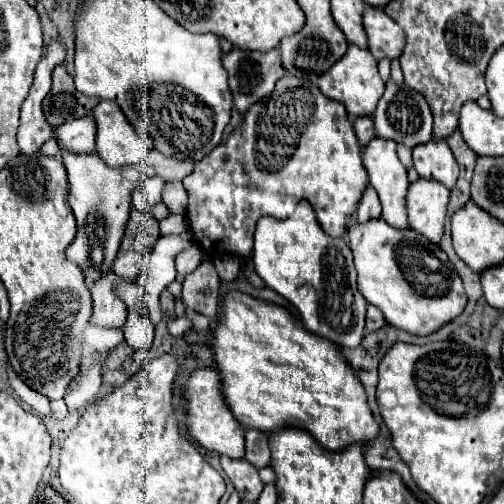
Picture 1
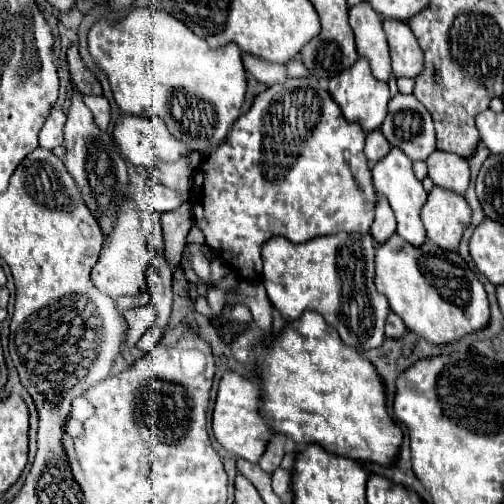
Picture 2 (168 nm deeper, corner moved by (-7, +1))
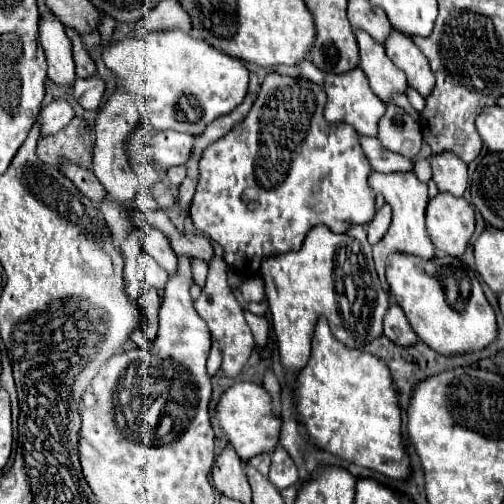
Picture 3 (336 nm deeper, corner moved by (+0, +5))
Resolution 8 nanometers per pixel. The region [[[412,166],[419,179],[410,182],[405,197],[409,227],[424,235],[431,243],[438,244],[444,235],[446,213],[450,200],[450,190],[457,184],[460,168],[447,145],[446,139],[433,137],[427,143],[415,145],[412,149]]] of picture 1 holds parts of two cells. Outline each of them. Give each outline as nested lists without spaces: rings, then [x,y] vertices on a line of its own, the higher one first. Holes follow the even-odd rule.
[[[433,137],[412,149],[412,166],[419,178],[432,179],[452,190],[457,184],[460,168],[446,139]]]
[[[423,177],[410,182],[405,197],[409,227],[438,244],[444,235],[450,189]]]

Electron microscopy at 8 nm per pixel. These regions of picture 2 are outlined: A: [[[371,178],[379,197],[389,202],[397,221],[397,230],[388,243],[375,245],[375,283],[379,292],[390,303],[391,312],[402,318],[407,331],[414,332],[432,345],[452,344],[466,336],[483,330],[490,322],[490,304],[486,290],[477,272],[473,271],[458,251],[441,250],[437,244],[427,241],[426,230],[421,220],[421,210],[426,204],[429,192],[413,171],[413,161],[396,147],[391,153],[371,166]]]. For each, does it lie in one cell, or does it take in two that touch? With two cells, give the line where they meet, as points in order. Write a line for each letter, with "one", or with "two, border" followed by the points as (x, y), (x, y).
A: two, border (396, 233), (416, 247), (421, 246), (427, 241)

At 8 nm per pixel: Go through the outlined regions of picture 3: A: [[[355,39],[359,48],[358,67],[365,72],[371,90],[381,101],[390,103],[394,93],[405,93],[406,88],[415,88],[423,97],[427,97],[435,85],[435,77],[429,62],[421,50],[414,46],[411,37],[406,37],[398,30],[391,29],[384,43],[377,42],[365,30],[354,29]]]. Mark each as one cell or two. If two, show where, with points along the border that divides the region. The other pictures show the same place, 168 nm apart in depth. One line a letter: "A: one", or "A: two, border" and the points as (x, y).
A: two, border (384, 43), (383, 47), (386, 55), (404, 74), (408, 85)

